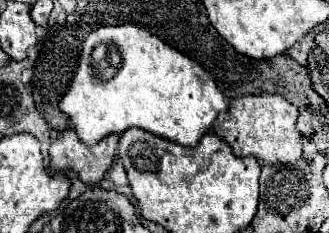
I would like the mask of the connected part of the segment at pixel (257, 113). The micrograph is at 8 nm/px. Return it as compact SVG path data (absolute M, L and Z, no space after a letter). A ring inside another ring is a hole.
M276 94L244 96L230 102L230 108L218 114L214 132L222 136L236 156L256 156L264 164L292 164L302 156L304 138L296 130L298 108Z

